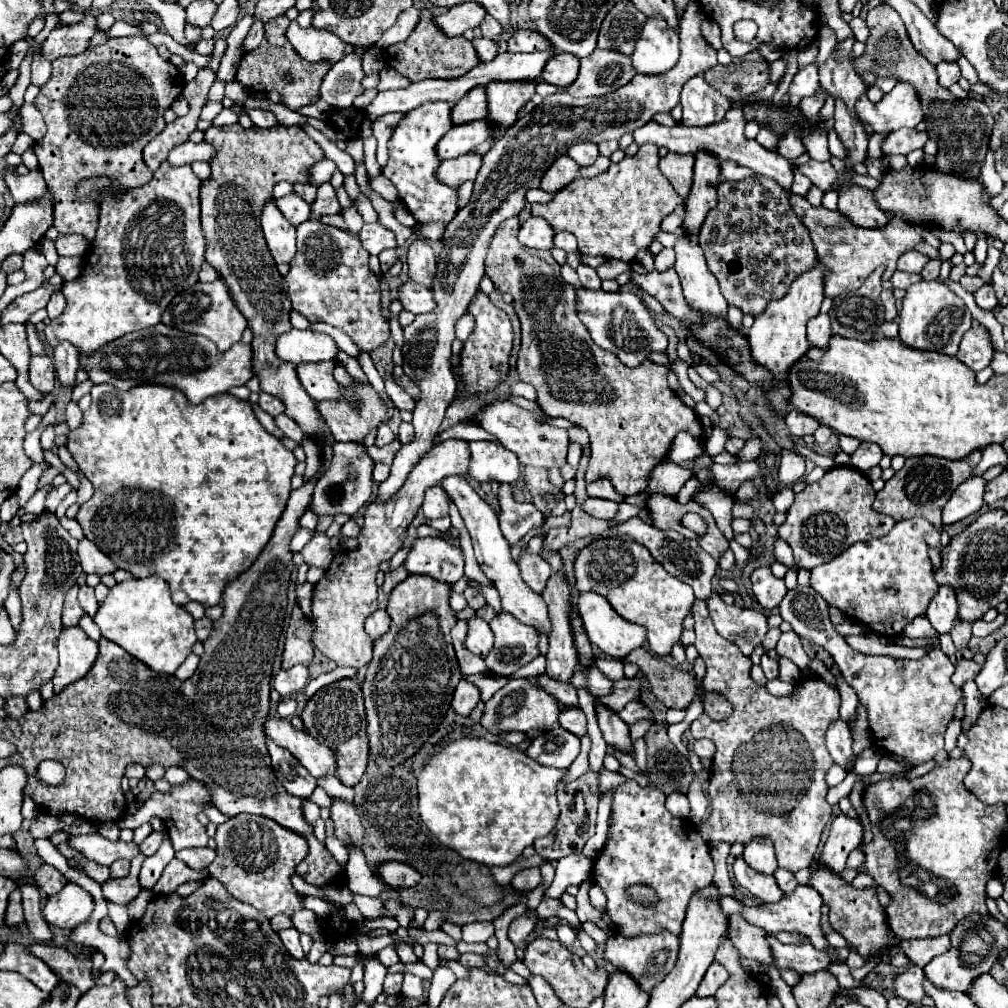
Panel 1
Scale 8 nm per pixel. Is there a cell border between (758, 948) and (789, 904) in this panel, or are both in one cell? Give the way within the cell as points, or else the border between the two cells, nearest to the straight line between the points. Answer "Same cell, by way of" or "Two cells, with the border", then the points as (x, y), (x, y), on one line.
Two cells, with the border (728, 917), (731, 917), (733, 914), (740, 914), (747, 922), (749, 922), (749, 924), (762, 928), (763, 930), (765, 930), (766, 933)

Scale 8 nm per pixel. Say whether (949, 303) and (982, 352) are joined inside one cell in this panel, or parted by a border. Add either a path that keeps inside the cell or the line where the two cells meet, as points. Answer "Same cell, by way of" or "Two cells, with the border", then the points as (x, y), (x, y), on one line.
Two cells, with the border (956, 357), (961, 340), (972, 327)

